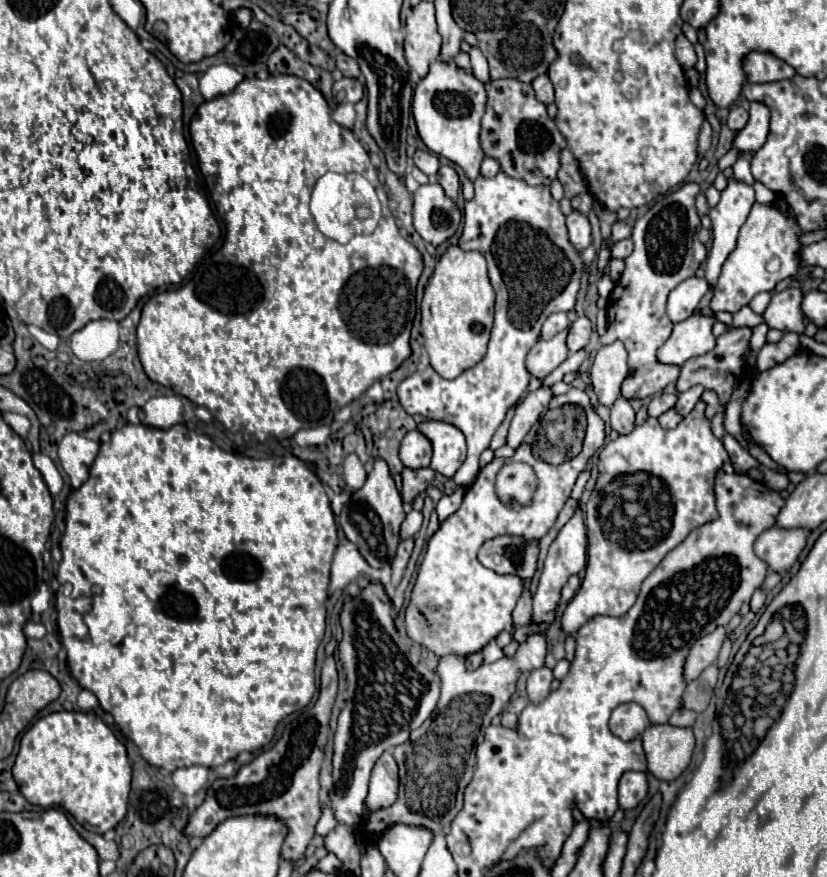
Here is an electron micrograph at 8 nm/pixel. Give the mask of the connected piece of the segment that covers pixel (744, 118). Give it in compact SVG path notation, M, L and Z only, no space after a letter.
M742 106L730 108L730 114L728 114L728 128L730 130L738 132L746 126L746 122L748 122L748 110L744 110Z

